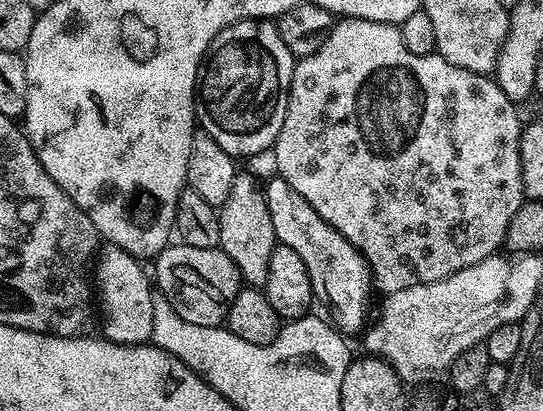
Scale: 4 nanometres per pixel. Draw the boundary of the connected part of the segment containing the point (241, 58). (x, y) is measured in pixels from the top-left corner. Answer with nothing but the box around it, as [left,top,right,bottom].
[197,18,294,160]

